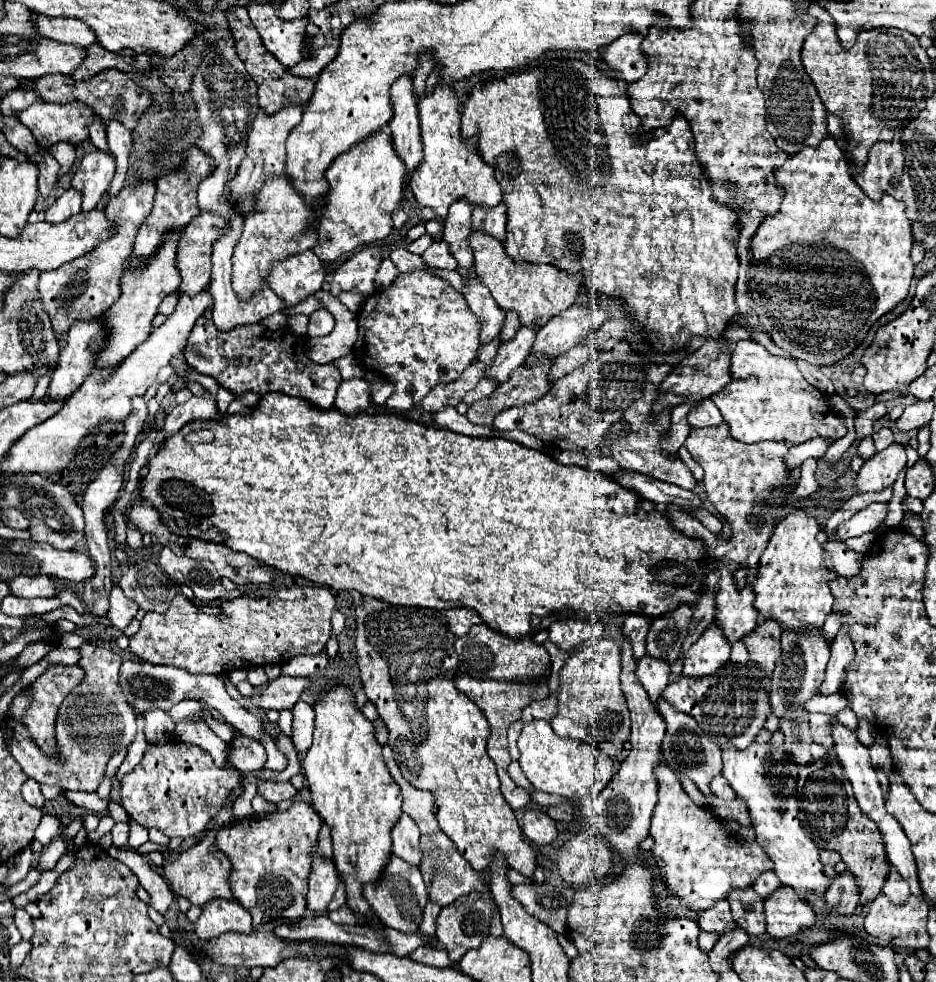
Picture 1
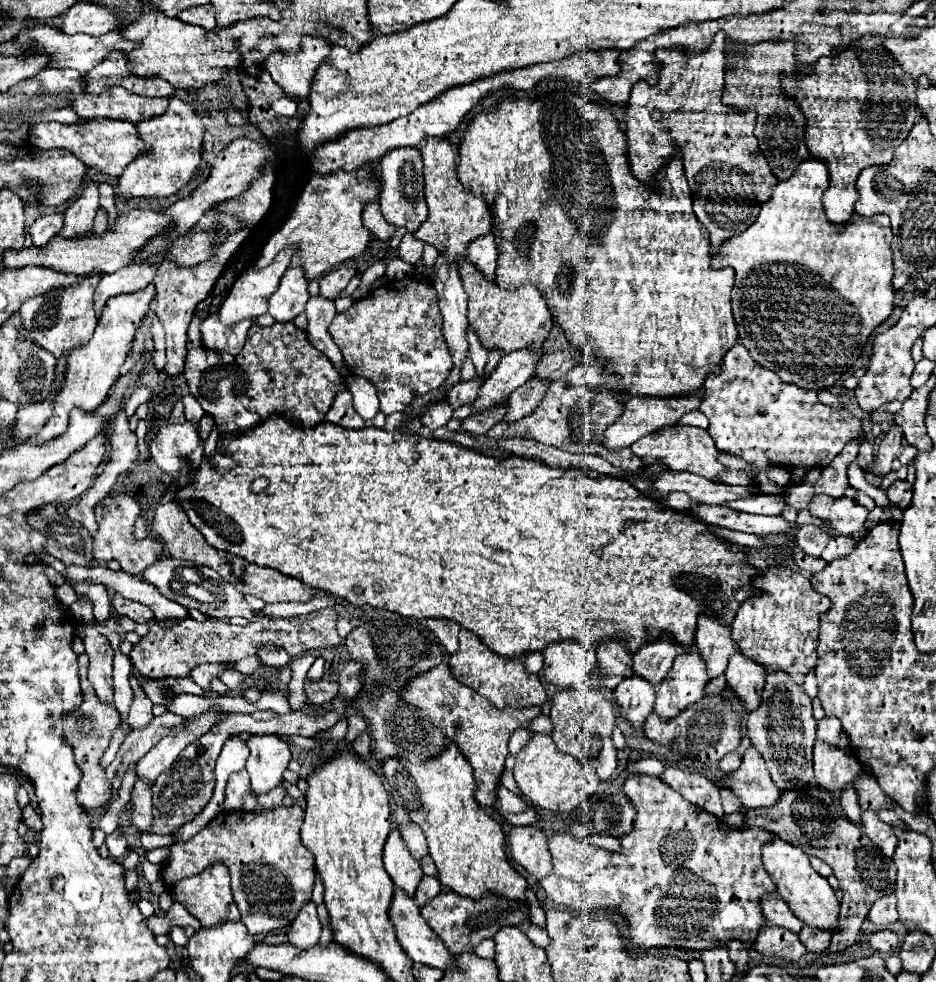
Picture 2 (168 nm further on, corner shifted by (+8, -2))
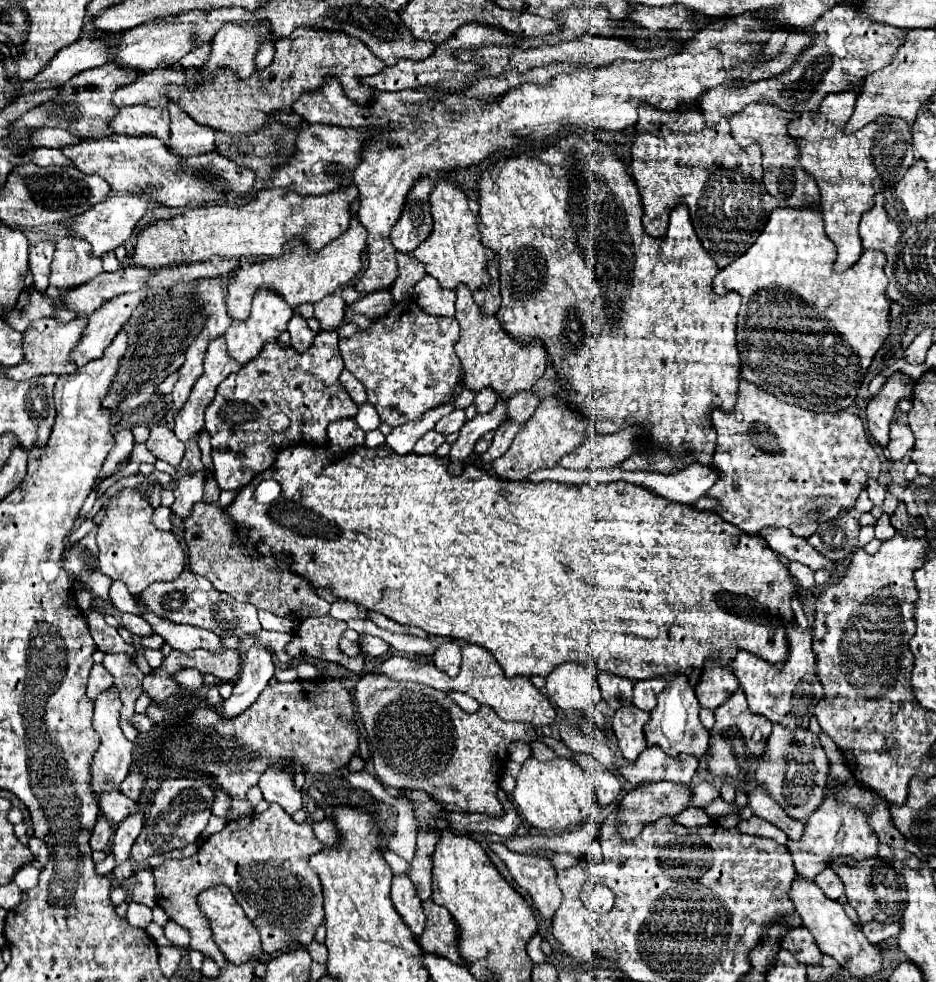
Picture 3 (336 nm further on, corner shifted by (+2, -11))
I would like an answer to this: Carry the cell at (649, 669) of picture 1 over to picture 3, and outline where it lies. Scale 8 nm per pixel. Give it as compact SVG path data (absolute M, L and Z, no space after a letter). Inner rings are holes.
M626 706L616 710L612 718L612 732L618 738L618 746L622 750L622 756L628 762L634 762L640 752L646 748L644 738L644 724L650 720L648 712L640 712L634 706Z

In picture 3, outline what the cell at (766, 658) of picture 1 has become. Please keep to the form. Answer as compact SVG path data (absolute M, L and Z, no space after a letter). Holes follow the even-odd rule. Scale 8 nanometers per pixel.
M740 688L714 712L714 726L710 730L710 738L720 738L720 740L710 740L708 746L708 758L706 758L706 770L716 774L716 776L728 776L738 782L754 782L756 774L756 762L766 754L766 740L772 732L772 724L764 716L756 716L748 710L746 696L740 692Z

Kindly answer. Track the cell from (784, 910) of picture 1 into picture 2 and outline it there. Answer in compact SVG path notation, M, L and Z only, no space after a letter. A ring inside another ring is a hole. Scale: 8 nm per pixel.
M762 927L754 941L754 949L762 955L774 955L784 961L798 961L806 953L798 933L784 931L784 927Z

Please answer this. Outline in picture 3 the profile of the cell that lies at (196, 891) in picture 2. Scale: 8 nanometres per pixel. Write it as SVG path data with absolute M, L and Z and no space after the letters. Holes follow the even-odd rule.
M212 886L212 888L204 890L198 896L198 906L206 914L206 918L210 920L210 926L212 926L212 932L214 932L214 942L226 954L228 962L244 964L244 962L262 958L264 950L262 950L262 942L260 942L258 930L252 926L252 922L244 914L242 906L234 900L234 896L232 896L228 886Z

